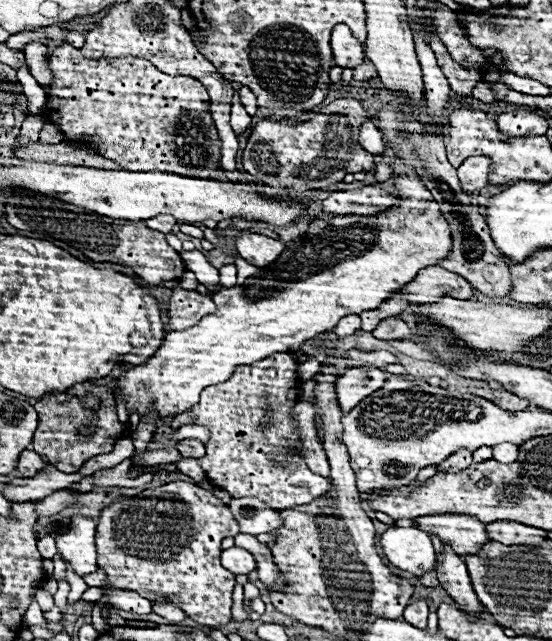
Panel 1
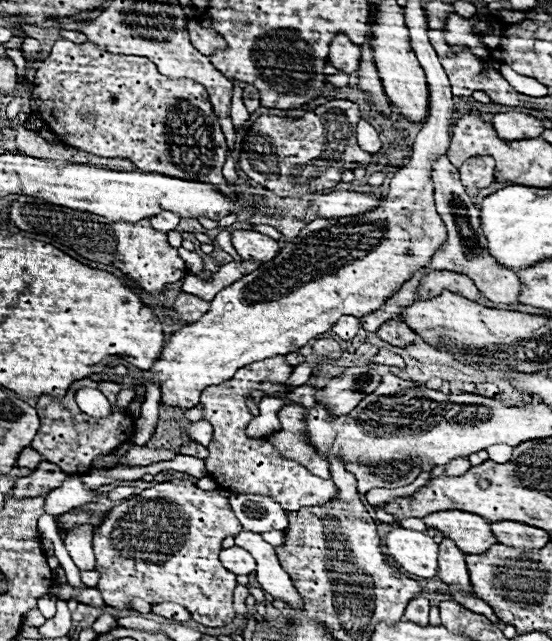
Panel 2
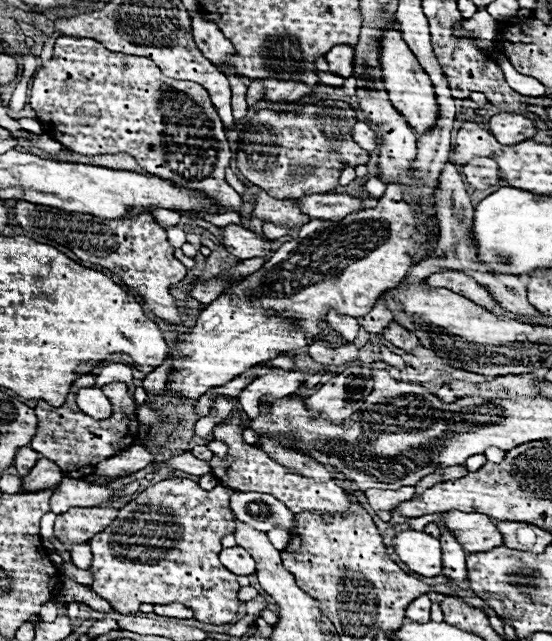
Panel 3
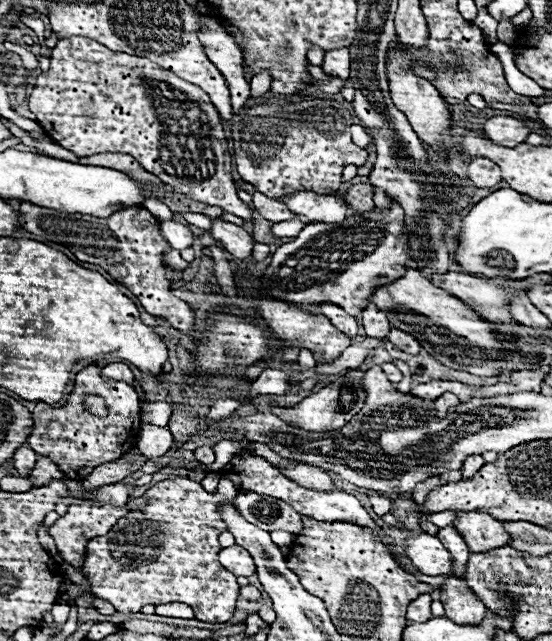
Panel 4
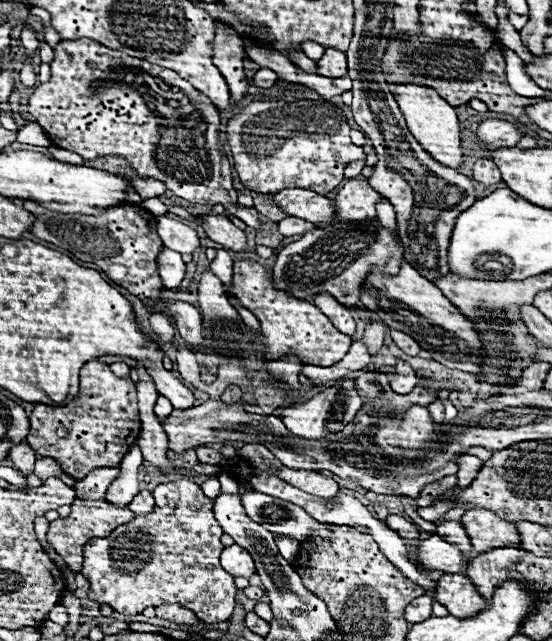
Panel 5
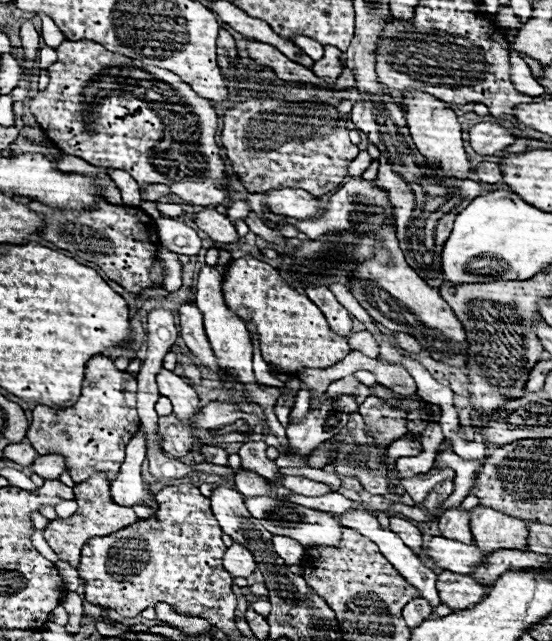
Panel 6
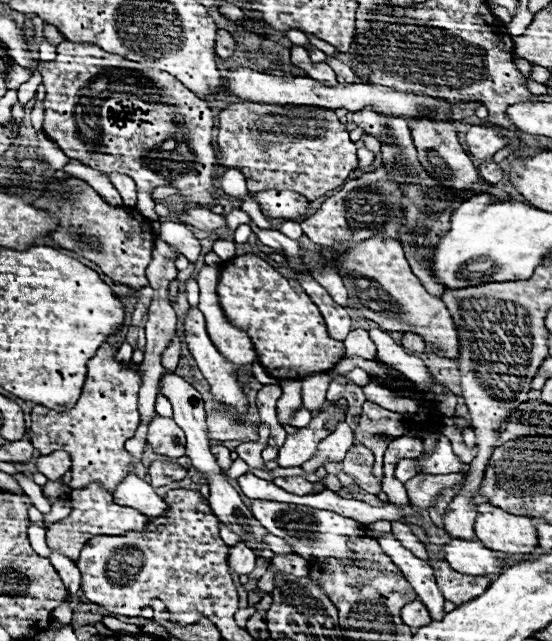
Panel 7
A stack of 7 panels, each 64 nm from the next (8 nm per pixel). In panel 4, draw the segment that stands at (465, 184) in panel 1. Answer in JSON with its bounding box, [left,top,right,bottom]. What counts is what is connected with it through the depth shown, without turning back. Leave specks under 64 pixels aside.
[468,158,502,188]

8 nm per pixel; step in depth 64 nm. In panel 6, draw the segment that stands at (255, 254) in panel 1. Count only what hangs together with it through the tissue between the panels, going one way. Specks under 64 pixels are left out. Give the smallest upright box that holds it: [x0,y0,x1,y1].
[192,208,240,244]

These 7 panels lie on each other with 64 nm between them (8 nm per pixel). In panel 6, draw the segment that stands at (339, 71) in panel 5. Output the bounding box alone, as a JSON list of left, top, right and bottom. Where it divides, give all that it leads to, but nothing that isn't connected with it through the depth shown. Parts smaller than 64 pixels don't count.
[312,46,344,78]

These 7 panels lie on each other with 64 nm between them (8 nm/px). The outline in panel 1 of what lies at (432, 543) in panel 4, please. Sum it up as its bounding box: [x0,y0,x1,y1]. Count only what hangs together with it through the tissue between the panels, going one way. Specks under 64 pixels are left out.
[380,526,434,576]

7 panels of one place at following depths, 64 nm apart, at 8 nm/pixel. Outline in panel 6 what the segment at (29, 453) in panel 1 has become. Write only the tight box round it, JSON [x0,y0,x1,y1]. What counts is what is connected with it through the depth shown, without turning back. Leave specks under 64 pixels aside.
[4,442,36,468]

